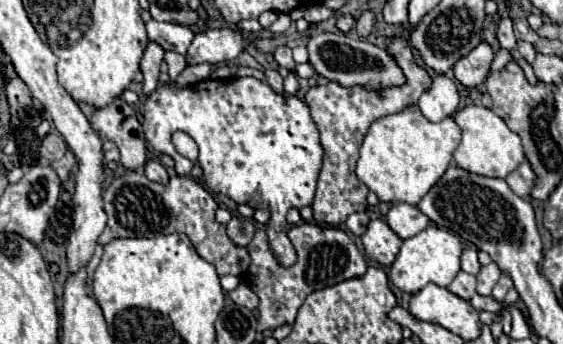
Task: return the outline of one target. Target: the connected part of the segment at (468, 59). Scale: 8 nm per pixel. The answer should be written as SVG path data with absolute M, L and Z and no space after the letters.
M481 42L467 56L457 60L457 64L453 66L455 80L465 88L479 88L489 74L493 56L495 56L493 48L487 42Z

